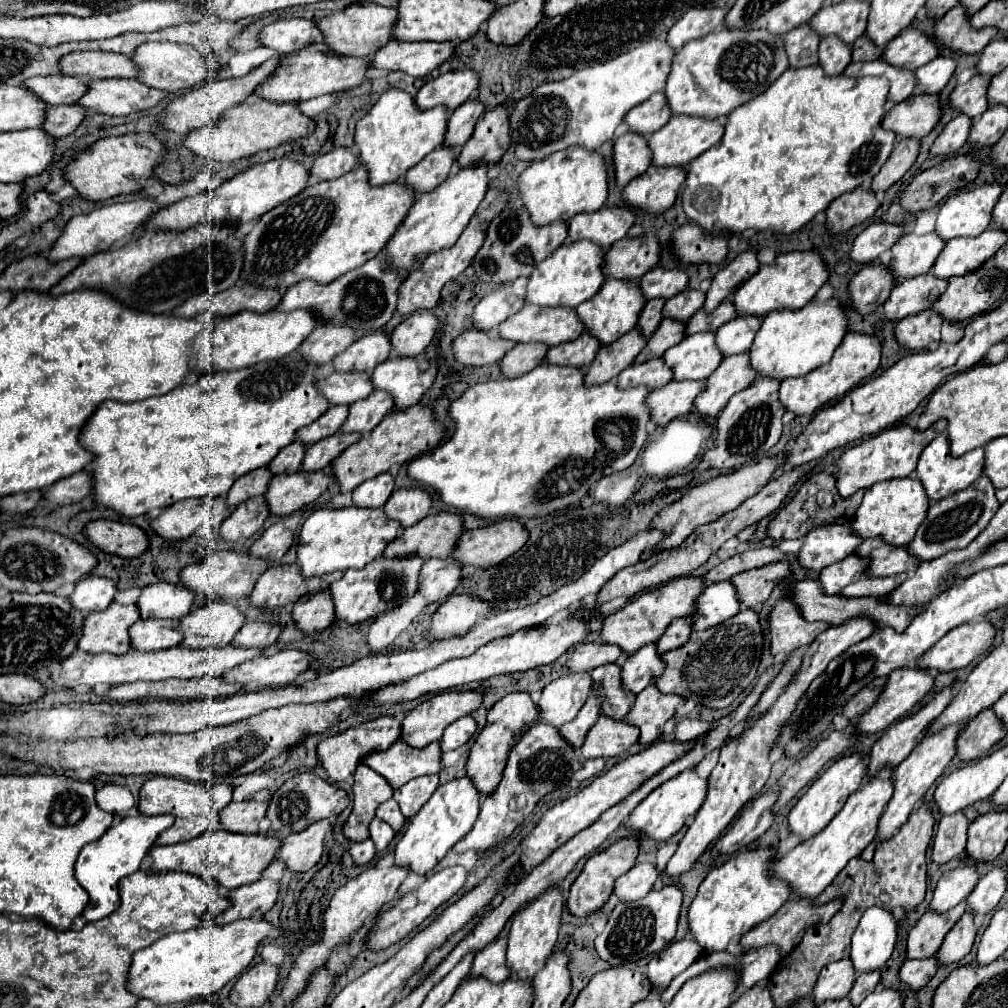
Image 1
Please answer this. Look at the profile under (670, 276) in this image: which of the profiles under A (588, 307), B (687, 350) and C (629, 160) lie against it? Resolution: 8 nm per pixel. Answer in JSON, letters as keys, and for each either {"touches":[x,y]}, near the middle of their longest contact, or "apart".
{"A":{"touches":[642,290]},"B":"apart","C":"apart"}

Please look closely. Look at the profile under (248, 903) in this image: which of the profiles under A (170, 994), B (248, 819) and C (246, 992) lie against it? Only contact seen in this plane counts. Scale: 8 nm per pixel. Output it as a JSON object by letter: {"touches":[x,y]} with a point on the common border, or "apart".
{"A":{"touches":[234,920]},"B":"apart","C":"apart"}

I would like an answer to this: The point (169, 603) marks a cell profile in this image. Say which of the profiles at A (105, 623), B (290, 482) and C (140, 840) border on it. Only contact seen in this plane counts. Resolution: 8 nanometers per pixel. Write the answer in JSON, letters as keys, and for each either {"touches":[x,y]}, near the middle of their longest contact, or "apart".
{"A":{"touches":[138,610]},"B":"apart","C":"apart"}

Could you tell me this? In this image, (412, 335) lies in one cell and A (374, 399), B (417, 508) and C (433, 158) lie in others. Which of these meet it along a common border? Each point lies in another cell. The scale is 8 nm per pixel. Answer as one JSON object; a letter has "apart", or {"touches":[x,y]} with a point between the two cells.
{"A":"apart","B":"apart","C":"apart"}

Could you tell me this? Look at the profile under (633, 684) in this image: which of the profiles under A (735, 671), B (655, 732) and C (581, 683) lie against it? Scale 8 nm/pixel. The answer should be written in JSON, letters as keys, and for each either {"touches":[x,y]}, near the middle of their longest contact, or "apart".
{"A":{"touches":[663,670]},"B":{"touches":[645,688]},"C":"apart"}

